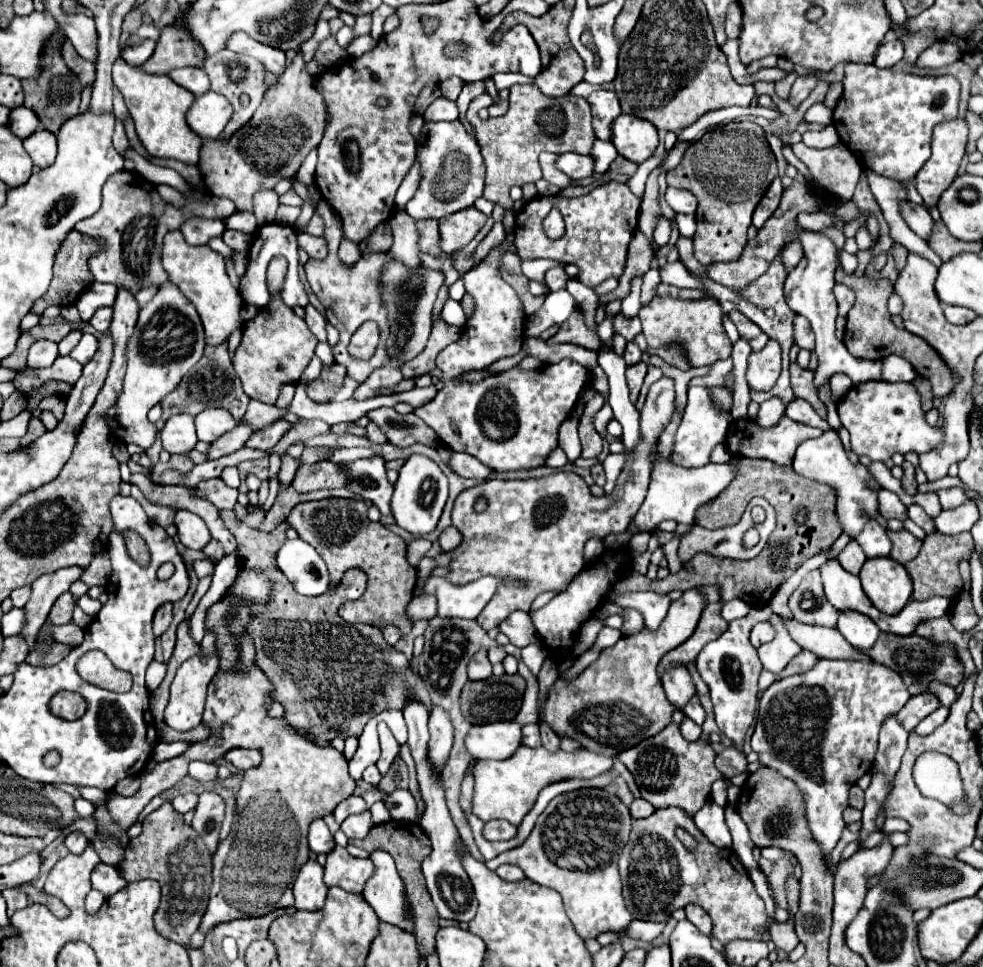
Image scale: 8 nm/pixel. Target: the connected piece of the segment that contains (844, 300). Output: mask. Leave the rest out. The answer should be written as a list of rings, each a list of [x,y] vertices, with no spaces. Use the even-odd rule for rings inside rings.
[[[844,283],[836,285],[836,301],[838,301],[838,311],[840,311],[840,315],[846,317],[846,313],[848,313],[850,307],[854,305],[854,299],[856,299],[856,295],[854,295],[854,291],[852,291],[850,287],[846,287]]]

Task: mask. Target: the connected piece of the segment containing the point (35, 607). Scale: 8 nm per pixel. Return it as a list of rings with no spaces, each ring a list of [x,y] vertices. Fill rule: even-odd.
[[[64,567],[60,571],[42,575],[40,579],[36,579],[36,583],[32,583],[32,597],[24,605],[24,609],[26,609],[26,627],[22,631],[22,635],[28,639],[30,649],[36,641],[36,635],[38,635],[42,623],[46,621],[54,601],[62,593],[66,593],[70,589],[70,583],[76,581],[80,575],[82,575],[82,567]]]

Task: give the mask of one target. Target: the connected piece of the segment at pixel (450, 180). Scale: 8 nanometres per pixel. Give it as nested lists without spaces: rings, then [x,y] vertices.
[[[426,123],[418,139],[418,159],[422,165],[422,179],[416,195],[406,203],[406,213],[414,219],[440,219],[460,209],[474,205],[484,189],[484,161],[480,145],[472,139],[462,123]]]

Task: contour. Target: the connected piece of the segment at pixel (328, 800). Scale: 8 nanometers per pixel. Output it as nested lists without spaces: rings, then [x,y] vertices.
[[[242,567],[236,581],[226,591],[226,597],[228,595],[240,603],[240,607],[236,607],[238,615],[232,617],[236,619],[236,637],[240,639],[240,659],[236,661],[234,671],[220,669],[208,687],[202,725],[210,729],[210,737],[200,743],[190,743],[182,755],[150,767],[142,775],[142,787],[136,795],[122,797],[112,793],[112,799],[106,805],[120,827],[128,829],[136,823],[138,813],[152,797],[172,787],[188,773],[190,761],[216,761],[232,747],[248,747],[262,753],[260,767],[248,769],[244,775],[242,787],[236,795],[232,833],[218,845],[214,855],[214,883],[210,889],[210,903],[200,925],[204,933],[222,921],[266,915],[278,907],[290,907],[294,879],[300,867],[308,861],[308,825],[316,817],[332,813],[334,807],[354,791],[348,761],[332,747],[332,743],[320,747],[308,737],[296,733],[296,729],[284,719],[268,715],[268,709],[274,703],[272,683],[264,671],[256,667],[252,637],[244,631],[244,627],[252,621],[252,603],[268,603],[268,595],[272,595],[272,579],[268,579],[264,571],[244,571]]]

